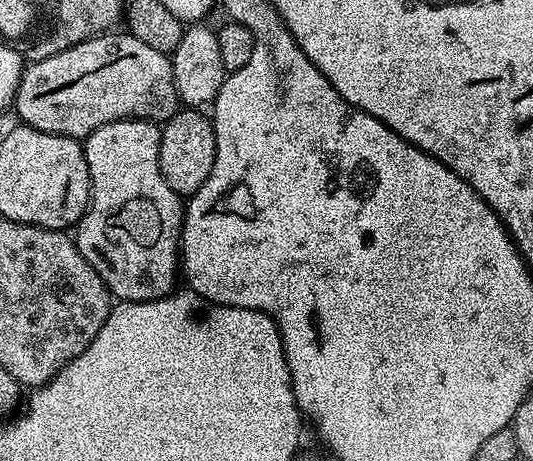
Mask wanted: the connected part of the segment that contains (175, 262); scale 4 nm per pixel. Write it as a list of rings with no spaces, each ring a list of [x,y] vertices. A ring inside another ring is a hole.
[[[123,118],[99,126],[82,142],[92,192],[88,209],[75,227],[74,241],[94,272],[98,272],[100,279],[108,285],[109,294],[122,302],[158,300],[177,289],[180,264],[178,239],[180,229],[184,227],[185,203],[181,195],[176,194],[170,184],[166,184],[160,171],[160,131],[157,123],[147,122],[144,118]]]

